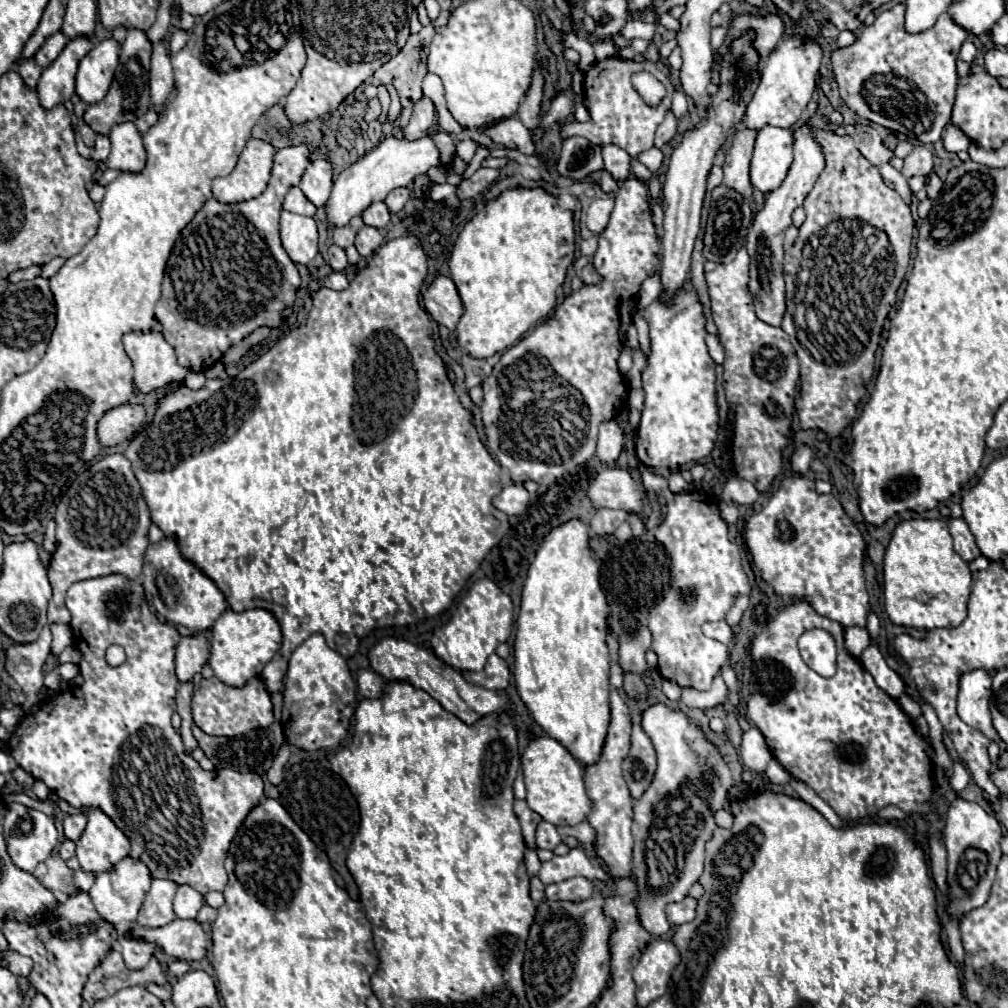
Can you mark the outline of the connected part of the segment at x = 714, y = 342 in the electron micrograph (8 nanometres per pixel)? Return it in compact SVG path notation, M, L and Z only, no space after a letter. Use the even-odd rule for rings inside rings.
M707 338L707 348L709 348L709 354L711 358L717 362L717 364L723 364L725 362L725 350L723 350L723 344L719 342L719 338Z

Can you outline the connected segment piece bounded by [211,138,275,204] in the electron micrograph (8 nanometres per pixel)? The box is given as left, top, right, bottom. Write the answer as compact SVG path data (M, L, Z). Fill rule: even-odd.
M251 138L239 156L235 170L229 176L215 178L211 192L217 202L235 204L257 198L269 182L275 148L269 142Z

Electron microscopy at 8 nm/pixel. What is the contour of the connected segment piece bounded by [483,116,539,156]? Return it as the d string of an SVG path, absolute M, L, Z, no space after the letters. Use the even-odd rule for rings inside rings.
M519 116L501 120L495 126L487 128L483 134L487 134L493 142L503 144L505 148L515 148L515 150L519 150L519 152L523 152L527 156L535 154L537 144L539 144L535 140L535 136L531 134L531 130L523 126L523 122L519 120Z

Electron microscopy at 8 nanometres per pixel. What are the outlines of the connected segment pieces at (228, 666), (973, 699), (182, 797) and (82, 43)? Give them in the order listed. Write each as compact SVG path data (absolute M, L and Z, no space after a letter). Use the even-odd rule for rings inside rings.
M227 610L213 624L211 640L211 658L209 666L213 674L227 686L245 686L251 678L257 678L263 666L275 656L281 646L281 628L275 616L267 610L245 610L241 614Z
M971 670L967 674L961 674L957 712L965 724L981 730L991 740L999 742L999 736L991 726L991 714L989 714L991 678L993 674L989 670Z
M111 574L111 576L103 576L103 578L91 578L91 580L81 580L81 582L75 582L69 590L67 590L67 608L71 610L71 630L73 630L73 644L81 650L83 658L79 662L79 668L81 668L81 676L85 678L85 684L81 688L71 688L71 690L65 690L65 692L57 692L51 700L43 702L41 708L35 712L35 714L25 714L25 718L21 720L21 724L17 726L17 730L13 732L11 736L11 754L13 754L13 748L15 748L15 760L17 764L33 774L33 778L37 780L45 780L45 784L65 802L69 802L71 806L79 808L79 810L103 810L113 822L115 826L119 826L119 830L123 830L123 834L127 834L129 842L131 842L131 858L139 858L149 870L151 870L151 876L153 878L167 878L167 880L173 880L175 884L187 884L191 888L195 888L197 892L201 894L207 894L211 890L219 890L223 892L223 888L227 886L227 872L225 872L225 858L227 858L227 850L231 846L231 840L235 838L239 826L243 824L243 818L247 818L247 814L265 798L265 784L261 780L261 776L257 774L241 774L241 772L235 772L235 770L229 770L229 768L217 768L217 770L203 770L191 754L187 754L187 748L183 746L183 740L181 740L181 734L173 728L171 724L171 716L175 712L175 694L177 694L177 676L175 676L175 648L177 648L177 642L179 642L179 632L169 626L169 624L163 624L157 620L157 616L151 612L147 600L145 600L145 594L143 594L143 586L141 582L137 580L127 580L119 574ZM111 644L117 644L125 650L125 664L121 664L119 668L111 668L107 666L105 662L105 650L111 646ZM141 800L149 800L149 810L143 808Z
M77 38L67 42L63 52L49 68L43 70L37 82L39 102L45 110L55 108L57 104L65 104L75 94L75 74L79 60L93 48L89 38Z

